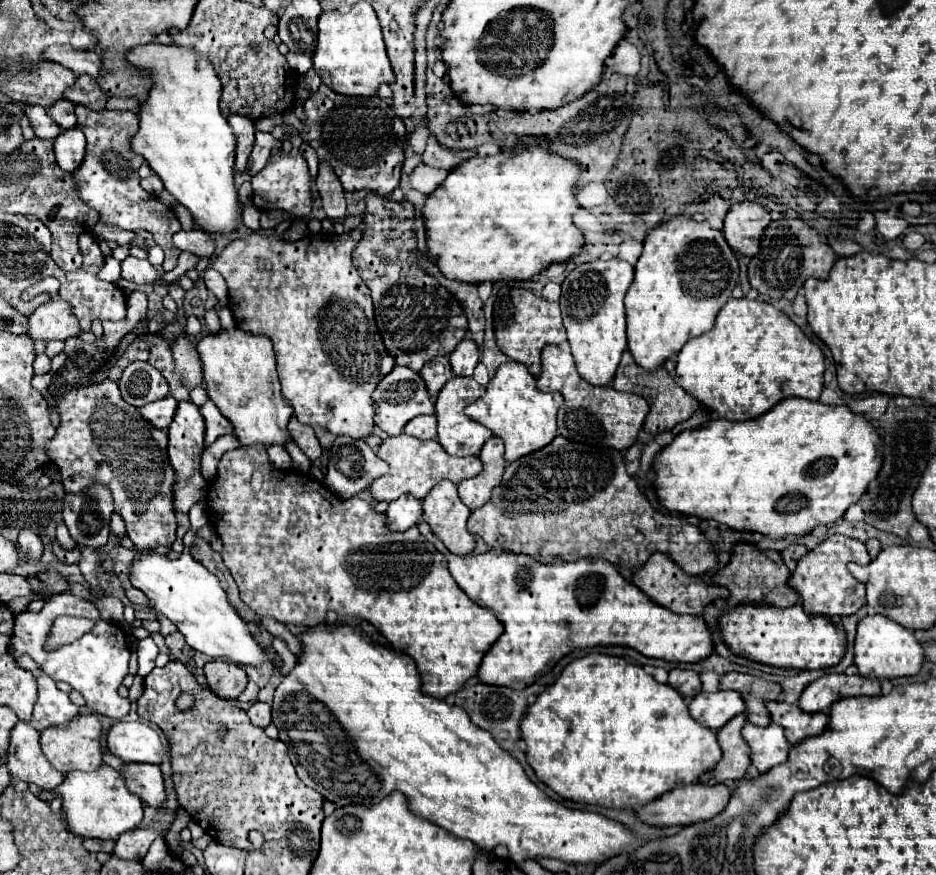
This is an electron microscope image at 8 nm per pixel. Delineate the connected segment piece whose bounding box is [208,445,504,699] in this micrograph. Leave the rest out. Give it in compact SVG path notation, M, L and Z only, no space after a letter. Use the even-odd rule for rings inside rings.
M250 445L250 447L238 447L232 451L226 451L218 463L218 475L210 485L210 493L208 493L208 513L210 513L210 521L214 523L216 533L220 535L224 549L222 549L222 557L226 567L230 569L234 581L238 583L240 589L240 597L242 601L258 615L258 617L272 617L284 625L296 625L296 627L304 627L310 629L314 625L324 623L326 611L336 611L338 615L350 615L350 617L360 617L370 621L384 637L386 641L396 649L402 651L406 655L410 655L416 661L418 673L424 681L424 693L444 699L450 693L456 693L464 687L464 681L468 681L470 677L474 677L478 673L478 665L482 663L482 657L486 655L486 651L496 643L496 639L504 633L502 623L484 607L474 605L474 601L456 585L456 581L452 579L448 567L446 567L446 557L438 551L434 551L434 545L430 545L428 541L424 541L424 537L420 537L420 533L416 531L416 527L410 527L404 533L386 529L386 515L384 513L376 513L376 509L360 499L360 497L350 497L350 499L336 499L324 485L320 485L318 481L312 479L304 479L304 477L296 477L296 473L292 471L284 471L278 473L268 457L266 457L266 447L264 445ZM252 477L260 477L260 485L252 485Z

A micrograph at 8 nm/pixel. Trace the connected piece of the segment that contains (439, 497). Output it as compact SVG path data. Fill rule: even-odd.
M440 481L426 497L424 497L424 519L428 525L432 525L434 535L448 547L448 551L456 553L456 555L468 555L474 551L476 547L476 537L468 531L468 517L470 517L470 509L460 501L458 497L458 489L456 483L452 481Z

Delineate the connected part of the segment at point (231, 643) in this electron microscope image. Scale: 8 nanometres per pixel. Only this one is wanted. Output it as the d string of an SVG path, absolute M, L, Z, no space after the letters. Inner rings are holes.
M195 504L188 513L191 528L184 535L184 553L178 559L168 559L166 555L156 555L144 551L140 559L134 559L130 567L130 581L136 589L144 591L158 613L166 615L178 631L184 635L186 643L210 657L222 657L240 667L262 667L266 659L266 649L248 631L248 623L238 615L236 607L230 603L226 591L222 589L216 575L212 575L202 563L194 561L190 555L196 531L209 522L202 506Z

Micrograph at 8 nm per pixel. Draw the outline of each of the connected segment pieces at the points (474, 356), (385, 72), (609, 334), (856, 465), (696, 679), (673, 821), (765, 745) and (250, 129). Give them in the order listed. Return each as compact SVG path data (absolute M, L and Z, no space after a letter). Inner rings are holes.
M462 339L454 353L450 355L450 365L454 375L472 375L474 367L480 361L480 351L472 339Z
M358 1L346 15L324 11L318 19L318 31L318 45L312 63L322 83L332 91L342 95L376 95L382 83L394 83L394 71L386 55L380 23L370 3Z
M620 259L578 265L562 283L560 309L578 373L592 385L610 385L626 349L624 295L634 281L634 267Z
M788 397L788 399L782 399L778 405L774 405L774 409L762 413L756 419L744 421L744 423L732 423L732 421L726 421L726 419L718 419L718 421L710 421L706 427L682 431L668 447L664 447L658 453L658 457L654 461L656 495L658 495L660 503L670 511L680 511L684 515L696 515L700 519L714 519L714 521L724 523L724 525L728 525L736 531L758 531L758 533L764 533L772 539L782 539L782 537L788 537L788 535L802 537L802 535L808 535L816 525L836 523L846 513L846 509L866 493L868 483L872 479L876 479L876 475L882 467L880 445L882 445L882 439L876 433L874 425L864 415L854 413L850 407L846 407L846 405L824 405L820 401Z
M672 669L668 677L668 685L672 685L678 693L682 693L686 699L692 699L702 691L700 675L696 671L688 669Z
M690 783L690 785L682 785L672 789L670 793L664 793L662 797L658 797L658 801L648 803L646 807L642 807L638 811L638 817L644 823L650 825L660 825L660 827L670 827L670 825L690 825L690 823L698 823L698 821L706 821L716 817L718 813L724 811L724 807L728 805L732 797L732 789L724 783L718 785L704 785L704 783Z
M746 723L742 729L742 737L752 749L752 765L766 773L776 765L782 765L788 761L790 743L786 739L786 733L780 725L770 723L768 727L756 727L752 723Z
M230 115L228 123L230 123L230 127L236 135L236 141L238 141L238 145L236 145L236 169L244 171L248 157L250 157L250 151L252 151L252 145L254 145L254 123L252 123L252 119L242 117L242 115Z

